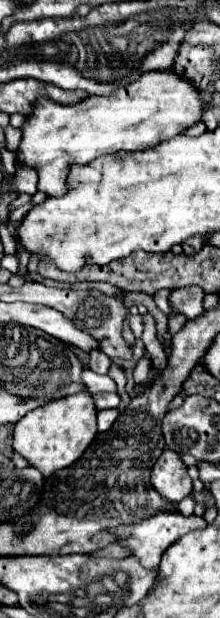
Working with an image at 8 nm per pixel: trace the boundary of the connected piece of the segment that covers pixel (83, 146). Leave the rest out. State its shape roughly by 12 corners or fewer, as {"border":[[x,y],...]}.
{"border":[[172,72],[62,106],[38,96],[16,164],[46,196],[72,166],[144,152],[204,114]]}

